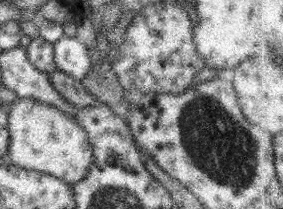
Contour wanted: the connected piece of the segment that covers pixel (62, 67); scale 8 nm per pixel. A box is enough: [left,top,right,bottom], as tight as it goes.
[53,37,91,80]

